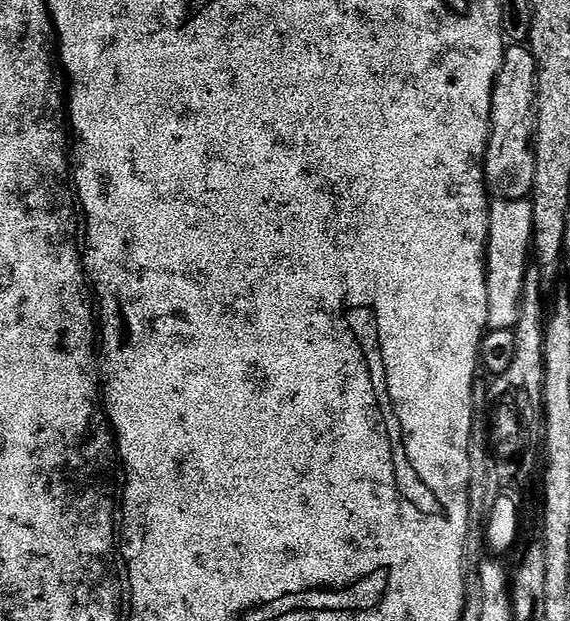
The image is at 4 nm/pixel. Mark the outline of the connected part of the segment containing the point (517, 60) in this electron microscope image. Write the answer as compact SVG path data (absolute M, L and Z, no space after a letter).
M510 44L493 86L489 141L482 163L486 190L494 198L521 200L532 194L535 175L532 137L536 126L536 74L533 52L528 46Z

